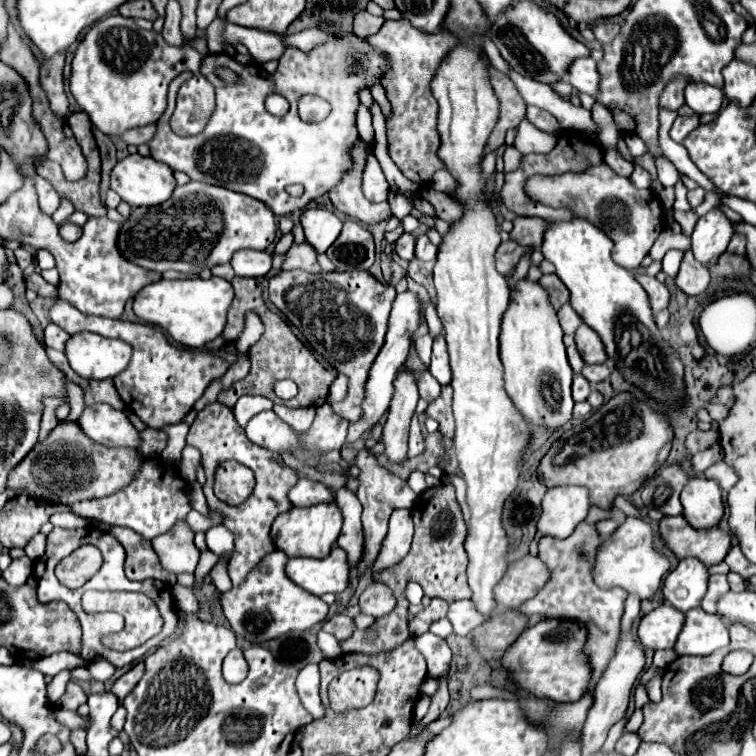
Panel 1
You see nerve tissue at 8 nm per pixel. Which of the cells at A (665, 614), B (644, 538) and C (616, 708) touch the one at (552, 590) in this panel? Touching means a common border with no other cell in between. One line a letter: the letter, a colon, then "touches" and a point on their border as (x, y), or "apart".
A: apart
B: touches (593, 577)
C: touches (609, 659)

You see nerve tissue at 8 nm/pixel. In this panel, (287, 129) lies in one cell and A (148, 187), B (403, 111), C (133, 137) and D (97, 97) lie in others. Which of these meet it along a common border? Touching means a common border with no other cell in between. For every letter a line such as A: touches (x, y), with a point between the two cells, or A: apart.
A: touches (162, 162)
B: touches (381, 54)
C: touches (154, 133)
D: touches (168, 90)

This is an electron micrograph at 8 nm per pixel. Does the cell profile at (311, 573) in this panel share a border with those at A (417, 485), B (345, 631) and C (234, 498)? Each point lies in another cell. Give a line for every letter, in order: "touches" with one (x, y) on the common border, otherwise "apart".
A: apart
B: apart
C: apart

